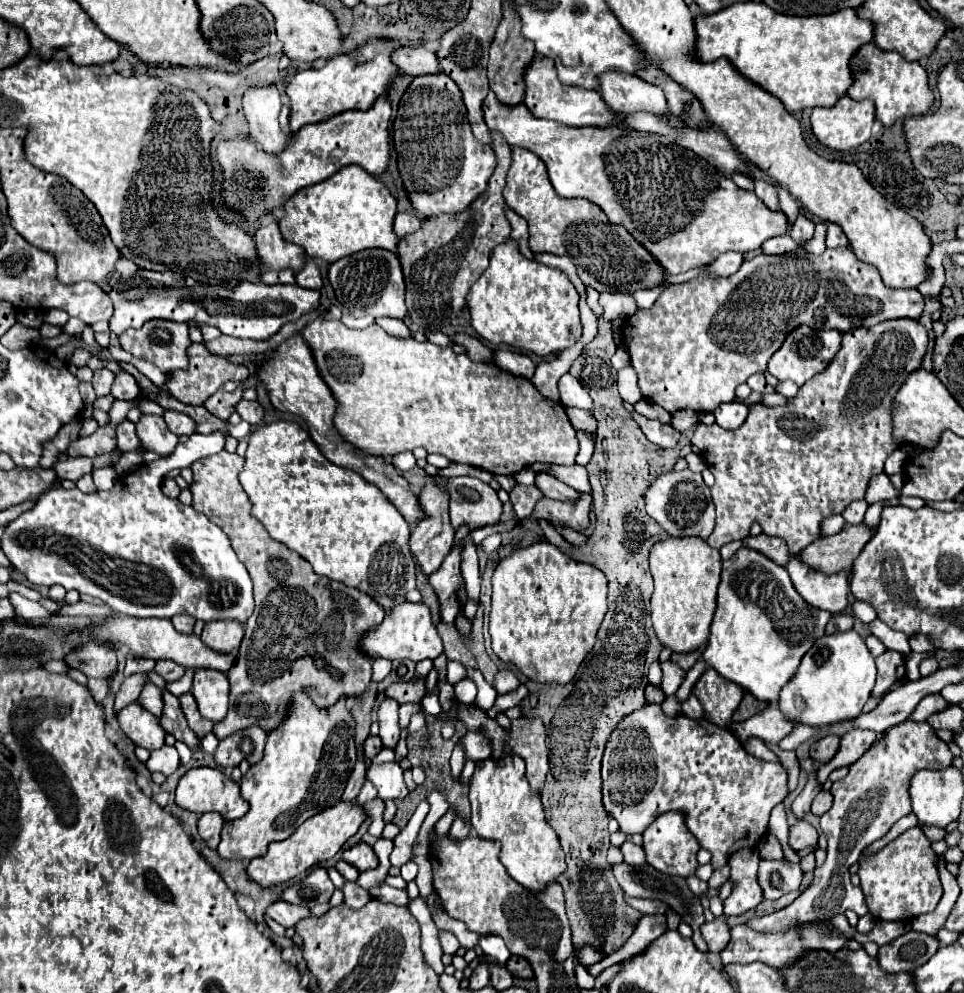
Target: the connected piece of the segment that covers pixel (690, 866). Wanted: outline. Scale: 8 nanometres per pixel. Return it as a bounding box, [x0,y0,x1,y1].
[643,811,701,877]

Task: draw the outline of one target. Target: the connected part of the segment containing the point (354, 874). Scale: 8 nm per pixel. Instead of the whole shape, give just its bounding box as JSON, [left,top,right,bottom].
[335,861,359,881]

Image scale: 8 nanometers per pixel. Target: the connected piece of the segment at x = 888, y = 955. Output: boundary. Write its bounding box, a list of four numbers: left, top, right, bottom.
[879,931,939,973]

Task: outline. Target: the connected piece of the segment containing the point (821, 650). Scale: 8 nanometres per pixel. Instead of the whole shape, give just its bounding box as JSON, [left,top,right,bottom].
[779,631,875,727]

